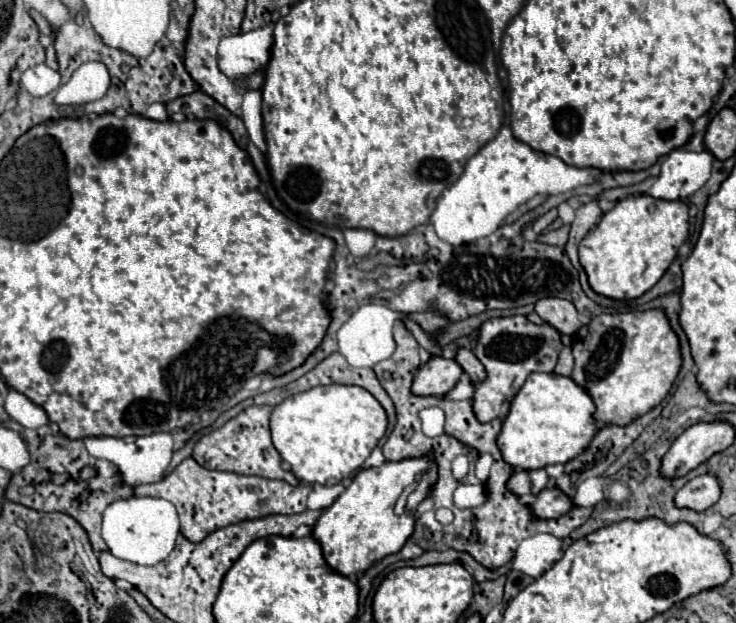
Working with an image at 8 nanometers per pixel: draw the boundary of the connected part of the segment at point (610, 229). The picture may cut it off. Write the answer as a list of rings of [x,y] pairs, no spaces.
[[[649,194],[619,200],[581,242],[579,260],[597,294],[627,300],[639,298],[671,266],[677,248],[689,236],[689,206],[683,200],[657,200]]]

